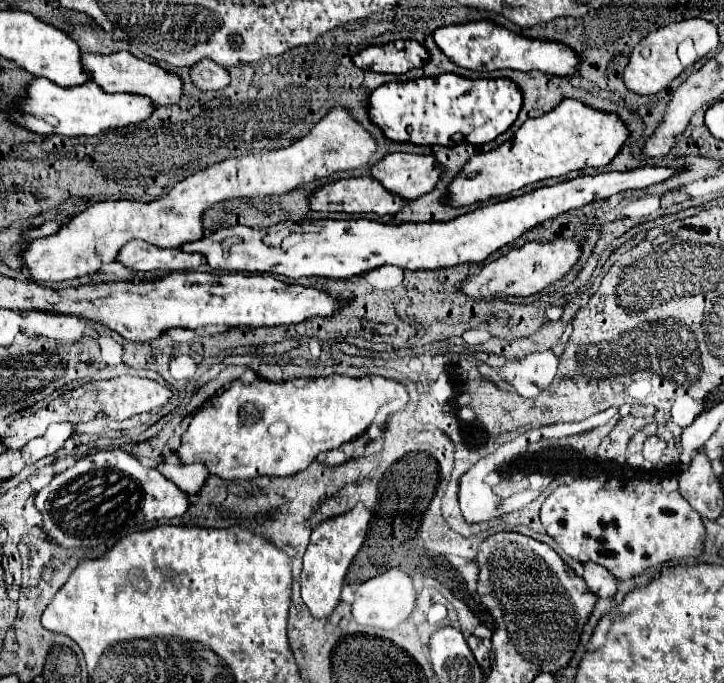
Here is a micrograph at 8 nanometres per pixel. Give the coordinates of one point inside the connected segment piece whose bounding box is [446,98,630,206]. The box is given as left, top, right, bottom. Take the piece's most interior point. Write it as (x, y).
(573, 136)

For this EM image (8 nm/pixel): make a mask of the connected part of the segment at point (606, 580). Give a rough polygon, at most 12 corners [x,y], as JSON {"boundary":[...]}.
{"boundary":[[584,564],[588,588],[598,598],[614,598],[618,580],[600,564]]}

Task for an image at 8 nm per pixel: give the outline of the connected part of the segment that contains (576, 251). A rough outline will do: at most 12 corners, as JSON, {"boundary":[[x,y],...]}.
{"boundary":[[576,240],[526,242],[466,276],[476,300],[532,296],[580,258]]}

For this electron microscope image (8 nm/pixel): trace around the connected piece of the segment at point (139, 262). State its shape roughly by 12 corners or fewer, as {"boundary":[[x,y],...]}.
{"boundary":[[128,242],[124,266],[150,272],[198,270],[204,256]]}

